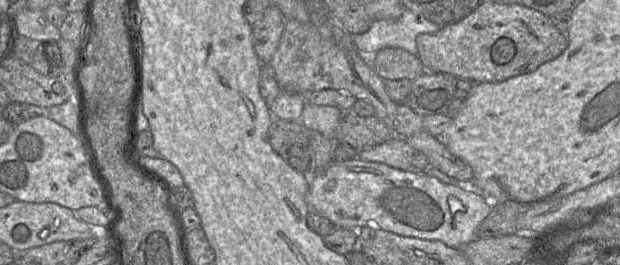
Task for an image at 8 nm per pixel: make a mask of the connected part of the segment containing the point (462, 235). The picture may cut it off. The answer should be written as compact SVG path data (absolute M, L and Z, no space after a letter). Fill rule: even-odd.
M358 157L332 161L323 171L311 175L305 200L309 212L328 218L337 228L360 229L371 226L405 237L439 240L455 249L462 249L476 238L478 227L490 214L493 206L488 198L476 190L465 190L425 173L403 171Z

